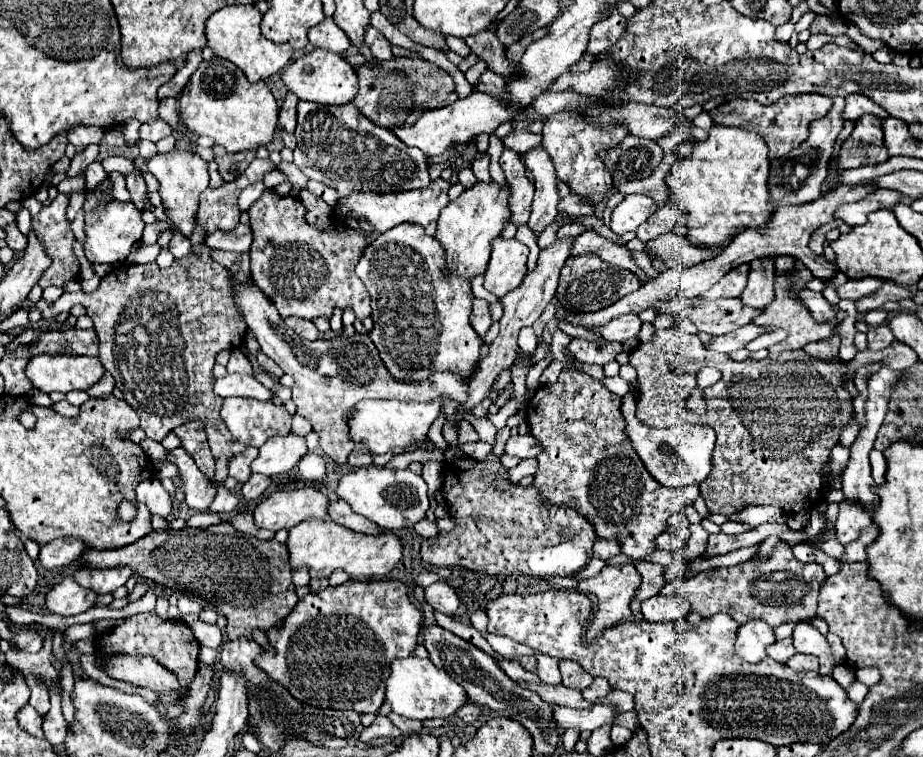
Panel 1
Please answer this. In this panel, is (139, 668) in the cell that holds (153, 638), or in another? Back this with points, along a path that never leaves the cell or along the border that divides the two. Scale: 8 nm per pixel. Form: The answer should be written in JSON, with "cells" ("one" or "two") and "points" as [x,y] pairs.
{"cells":"two","points":[[101,658],[153,656],[157,663],[164,665],[167,671],[173,672],[173,675],[176,675],[177,681]]}

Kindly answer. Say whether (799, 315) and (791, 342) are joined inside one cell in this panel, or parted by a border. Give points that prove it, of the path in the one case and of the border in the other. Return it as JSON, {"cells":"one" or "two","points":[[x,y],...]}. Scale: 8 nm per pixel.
{"cells":"one","points":[[793,329]]}

